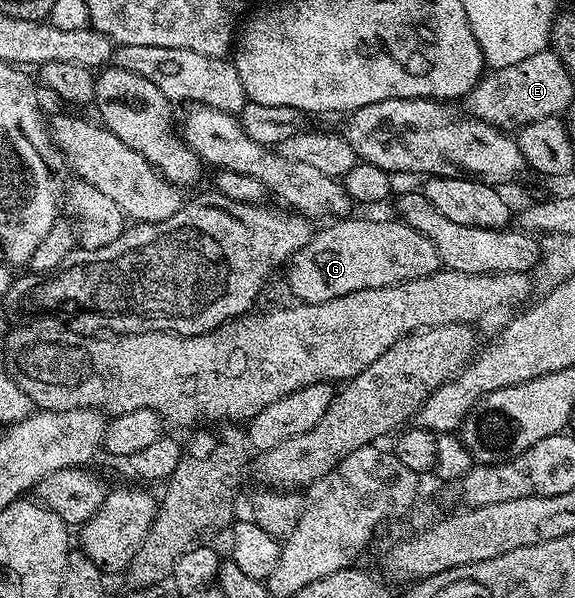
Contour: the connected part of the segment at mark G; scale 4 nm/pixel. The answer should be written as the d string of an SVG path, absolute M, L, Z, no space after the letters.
M347 217L331 222L323 229L315 230L312 241L304 245L285 264L286 283L295 296L295 300L303 303L319 303L332 301L332 297L344 297L348 293L356 293L360 289L380 289L391 287L397 283L407 283L413 279L423 279L439 270L440 260L436 253L436 245L424 233L409 227L397 218L391 219L354 219Z

